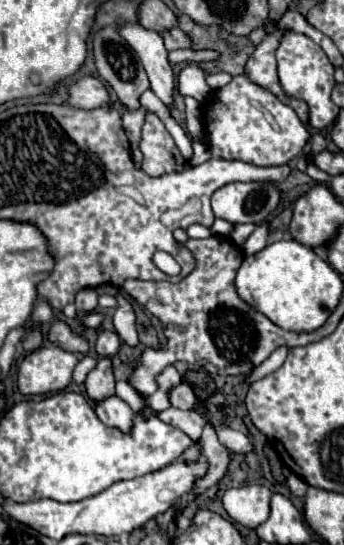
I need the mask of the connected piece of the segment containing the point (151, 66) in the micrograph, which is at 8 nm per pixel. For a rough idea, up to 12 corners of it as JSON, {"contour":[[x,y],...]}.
{"contour":[[118,26],[140,56],[152,92],[172,104],[174,74],[158,32]]}

